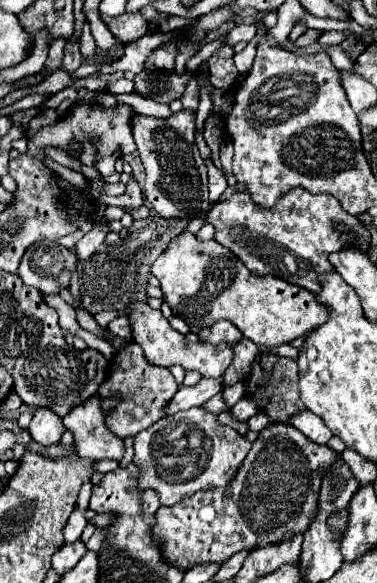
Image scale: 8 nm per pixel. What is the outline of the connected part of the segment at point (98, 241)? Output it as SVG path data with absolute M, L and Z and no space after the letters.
M94 225L90 233L86 233L78 243L76 243L76 255L80 261L86 261L92 257L92 253L104 243L104 237L108 233L106 225Z

